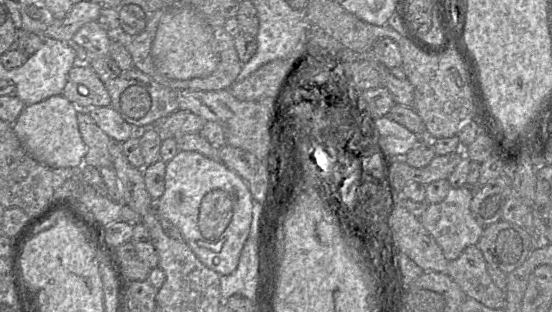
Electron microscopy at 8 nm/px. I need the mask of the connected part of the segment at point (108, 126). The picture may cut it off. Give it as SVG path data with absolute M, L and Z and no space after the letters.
M111 105L107 107L91 106L80 110L86 110L99 128L117 143L123 143L141 131L127 123Z

